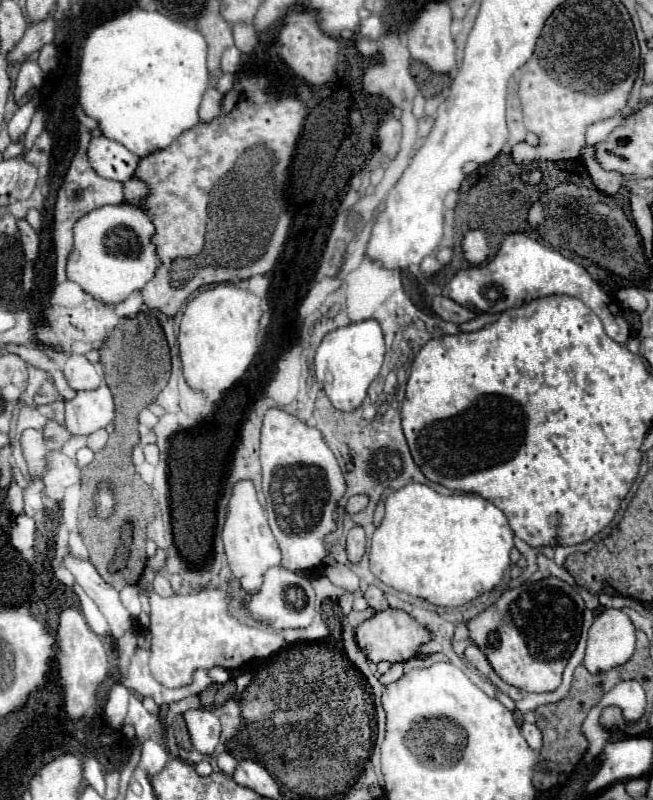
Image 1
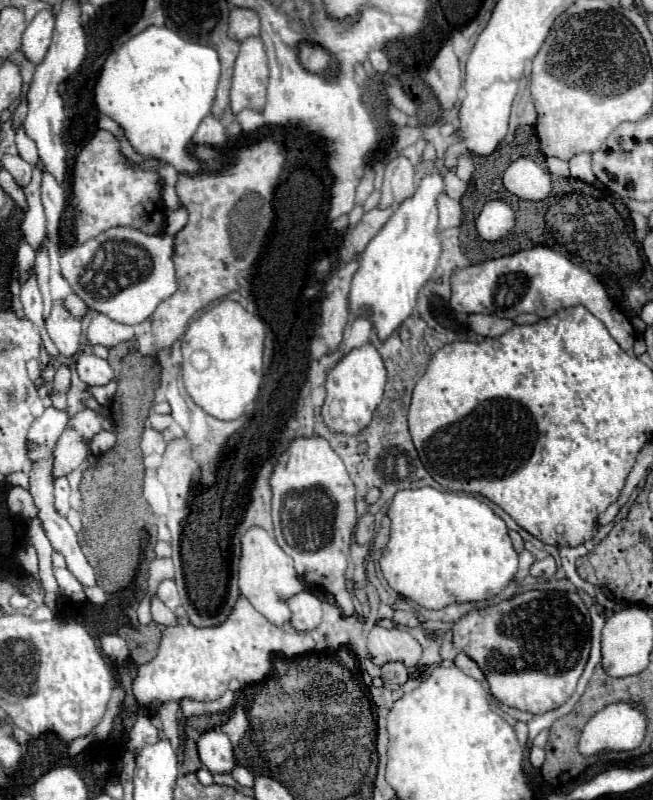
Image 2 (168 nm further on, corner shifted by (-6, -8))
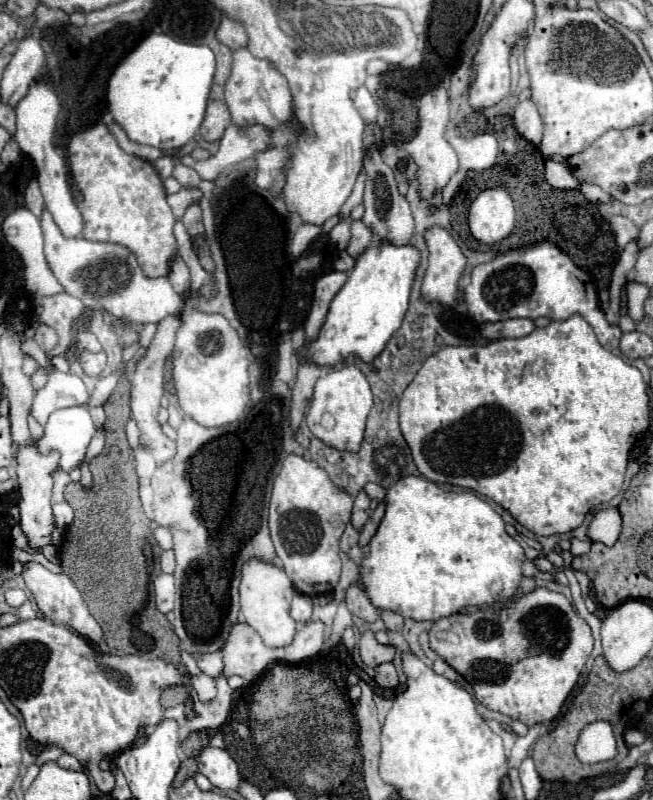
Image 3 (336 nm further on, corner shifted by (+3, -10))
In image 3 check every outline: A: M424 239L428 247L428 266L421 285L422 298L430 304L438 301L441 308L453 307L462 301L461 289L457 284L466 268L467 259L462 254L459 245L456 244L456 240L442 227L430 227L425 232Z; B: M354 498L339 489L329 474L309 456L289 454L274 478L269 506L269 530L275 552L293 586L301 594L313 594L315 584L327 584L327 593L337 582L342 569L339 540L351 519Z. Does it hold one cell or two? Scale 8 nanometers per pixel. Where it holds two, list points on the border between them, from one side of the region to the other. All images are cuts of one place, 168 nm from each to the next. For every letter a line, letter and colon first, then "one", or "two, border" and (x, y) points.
A: one
B: one

